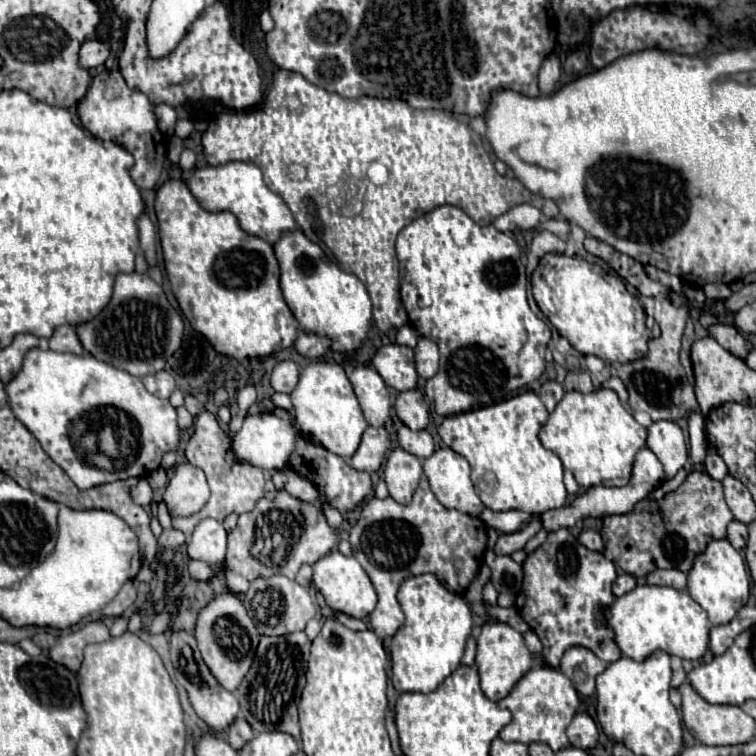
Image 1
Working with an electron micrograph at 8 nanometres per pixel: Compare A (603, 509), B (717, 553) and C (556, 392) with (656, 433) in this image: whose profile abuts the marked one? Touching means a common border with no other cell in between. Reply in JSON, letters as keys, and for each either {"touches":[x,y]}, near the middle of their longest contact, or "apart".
{"A":{"touches":[658,459]},"B":"apart","C":"apart"}

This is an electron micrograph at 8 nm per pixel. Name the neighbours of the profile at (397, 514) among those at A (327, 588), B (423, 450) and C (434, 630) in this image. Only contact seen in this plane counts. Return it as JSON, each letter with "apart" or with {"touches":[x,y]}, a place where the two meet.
{"A":{"touches":[370,581]},"B":"apart","C":{"touches":[411,577]}}

